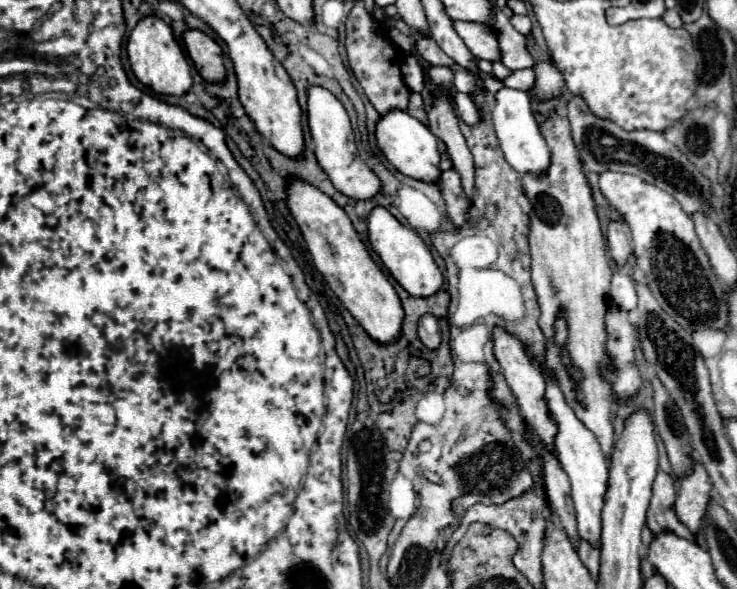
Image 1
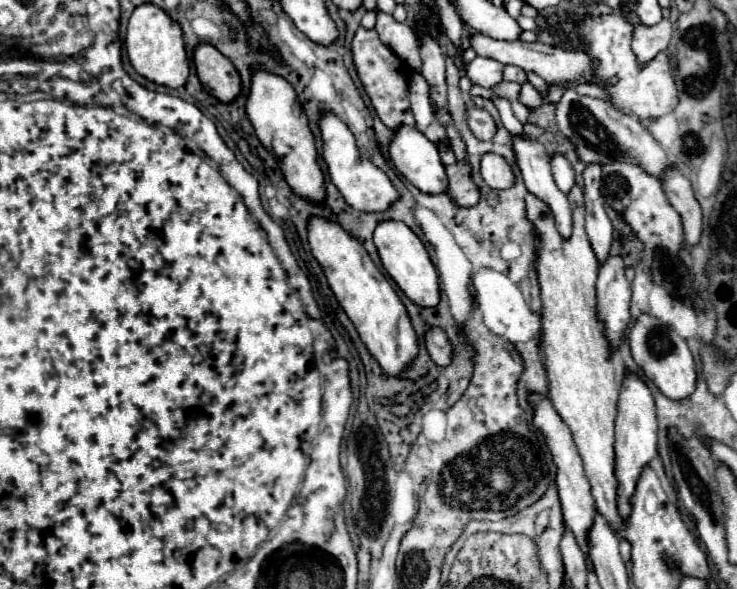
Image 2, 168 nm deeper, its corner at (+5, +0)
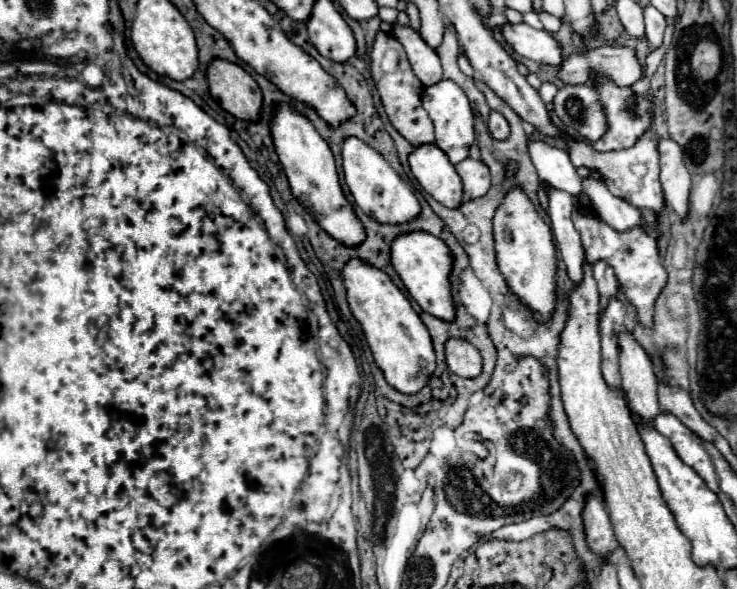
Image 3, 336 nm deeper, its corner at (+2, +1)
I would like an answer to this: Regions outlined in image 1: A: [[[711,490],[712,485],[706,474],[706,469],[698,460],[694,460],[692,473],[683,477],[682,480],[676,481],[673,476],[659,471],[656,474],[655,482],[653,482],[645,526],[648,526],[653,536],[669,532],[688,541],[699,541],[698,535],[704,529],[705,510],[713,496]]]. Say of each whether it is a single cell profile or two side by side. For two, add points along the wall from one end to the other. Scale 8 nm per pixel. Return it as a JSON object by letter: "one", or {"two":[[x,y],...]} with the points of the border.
{"A":{"two":[[677,481],[674,501],[676,516],[697,535]]}}

